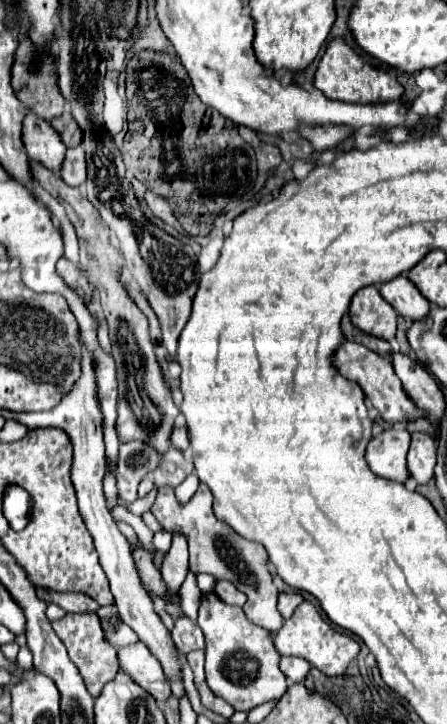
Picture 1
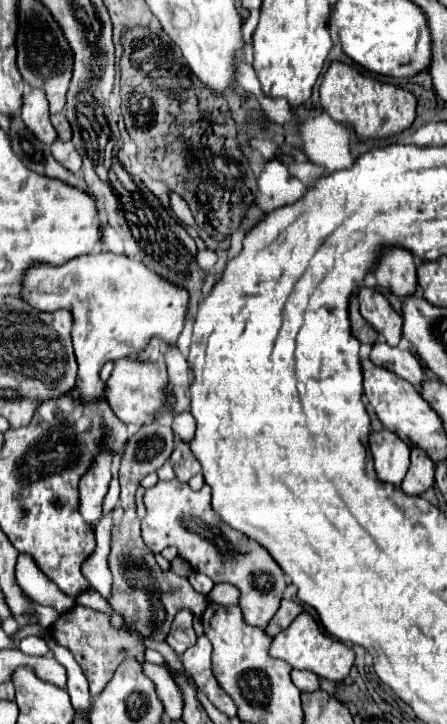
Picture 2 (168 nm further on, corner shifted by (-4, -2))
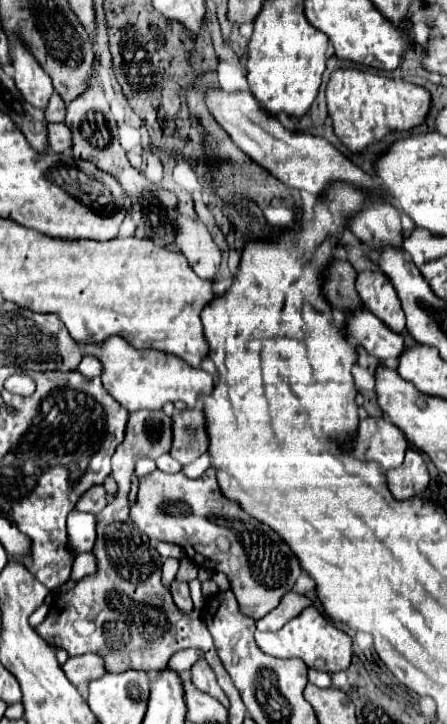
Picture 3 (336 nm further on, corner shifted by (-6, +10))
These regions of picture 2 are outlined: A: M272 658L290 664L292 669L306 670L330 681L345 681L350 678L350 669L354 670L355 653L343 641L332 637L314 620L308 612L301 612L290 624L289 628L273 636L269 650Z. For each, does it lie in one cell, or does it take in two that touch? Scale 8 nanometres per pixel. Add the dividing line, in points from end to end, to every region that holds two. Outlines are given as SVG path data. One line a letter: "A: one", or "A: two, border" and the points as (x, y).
A: one

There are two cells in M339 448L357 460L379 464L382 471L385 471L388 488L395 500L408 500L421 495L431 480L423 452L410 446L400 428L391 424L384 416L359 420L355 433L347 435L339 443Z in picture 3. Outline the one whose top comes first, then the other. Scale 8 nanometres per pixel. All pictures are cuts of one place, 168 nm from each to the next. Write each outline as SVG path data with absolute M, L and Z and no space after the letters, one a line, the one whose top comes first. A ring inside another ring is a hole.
M384 416L359 420L355 433L339 443L343 453L351 454L357 460L379 464L382 471L400 467L409 446L405 434Z
M409 446L404 463L398 468L385 471L388 488L395 500L408 500L425 491L431 480L426 465L423 452Z

